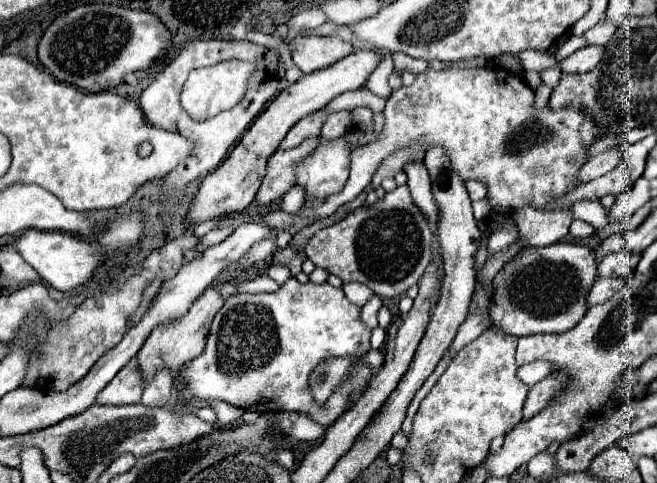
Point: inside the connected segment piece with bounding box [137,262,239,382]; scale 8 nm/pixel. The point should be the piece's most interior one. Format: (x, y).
(170, 346)

